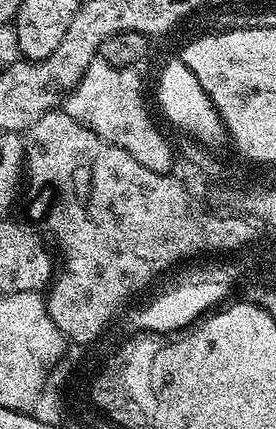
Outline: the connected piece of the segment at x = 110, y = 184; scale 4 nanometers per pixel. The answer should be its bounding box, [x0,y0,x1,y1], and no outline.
[23,110,247,340]

